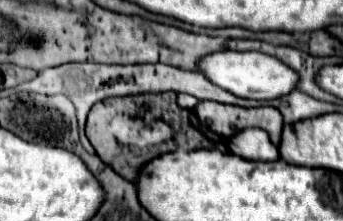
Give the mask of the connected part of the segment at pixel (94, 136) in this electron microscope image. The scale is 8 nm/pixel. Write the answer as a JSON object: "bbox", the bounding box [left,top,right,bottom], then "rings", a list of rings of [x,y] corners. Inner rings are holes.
{"bbox":[85,92,227,182],"rings":[[[173,92],[135,94],[97,102],[97,106],[93,106],[87,116],[85,132],[97,156],[131,182],[137,180],[139,166],[147,160],[147,152],[169,152],[181,144],[185,148],[211,148],[227,152],[227,140],[213,132],[203,134],[197,116],[191,110],[179,108]]]}

